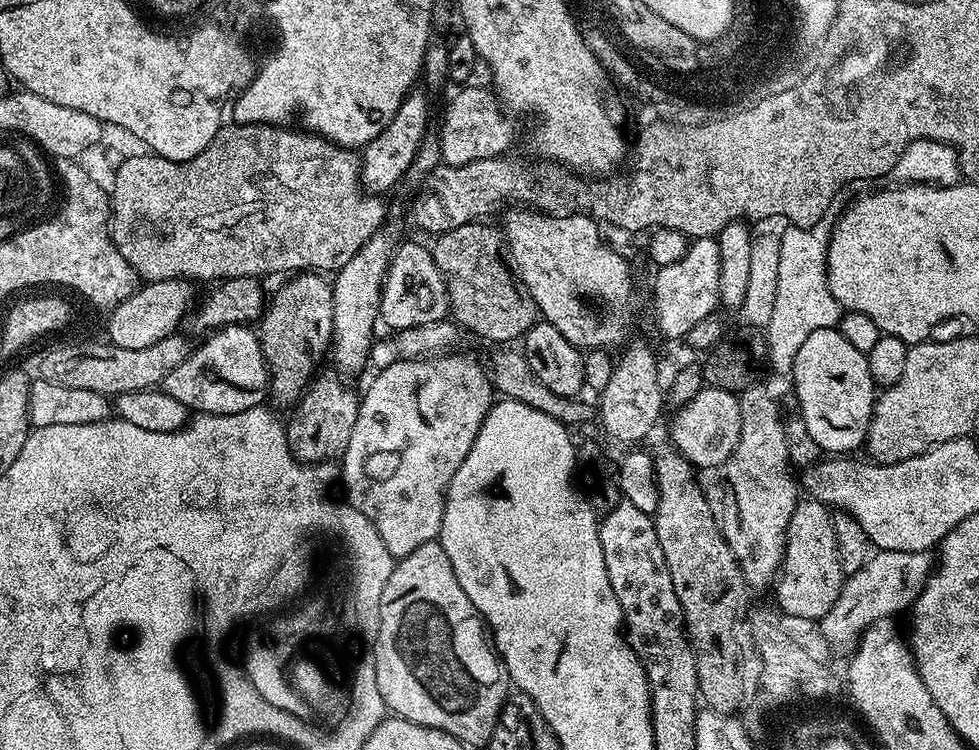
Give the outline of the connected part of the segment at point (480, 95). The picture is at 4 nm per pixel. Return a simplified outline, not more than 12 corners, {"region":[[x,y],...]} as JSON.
{"region":[[464,86],[444,108],[441,161],[504,156],[509,117],[487,87]]}

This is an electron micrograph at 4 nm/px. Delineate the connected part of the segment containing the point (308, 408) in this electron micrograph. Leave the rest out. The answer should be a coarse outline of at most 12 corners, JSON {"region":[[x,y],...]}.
{"region":[[335,371],[301,392],[284,433],[296,458],[343,457],[358,392]]}

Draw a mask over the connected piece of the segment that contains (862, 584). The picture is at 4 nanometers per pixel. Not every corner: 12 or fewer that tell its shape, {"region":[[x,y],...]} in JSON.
{"region":[[877,551],[819,620],[836,652],[911,609],[931,551]]}

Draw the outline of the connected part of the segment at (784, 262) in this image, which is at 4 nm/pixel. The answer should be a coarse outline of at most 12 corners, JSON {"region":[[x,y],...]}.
{"region":[[832,224],[779,233],[766,335],[788,374],[814,330],[837,327],[828,285]]}

